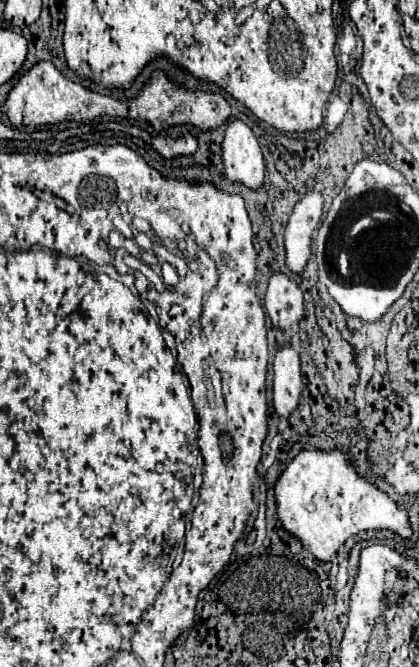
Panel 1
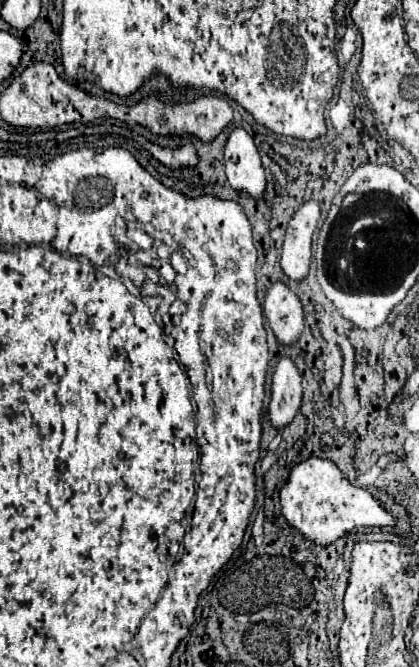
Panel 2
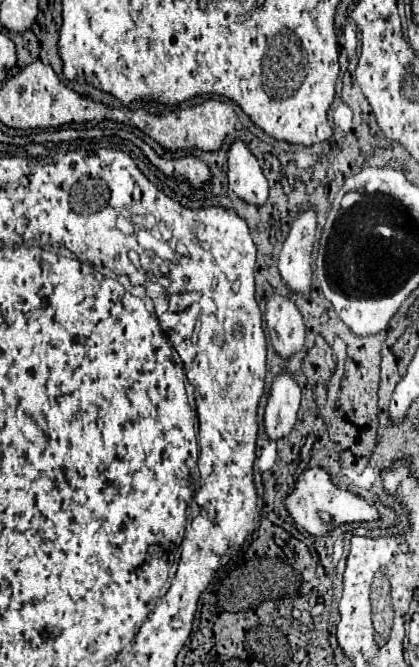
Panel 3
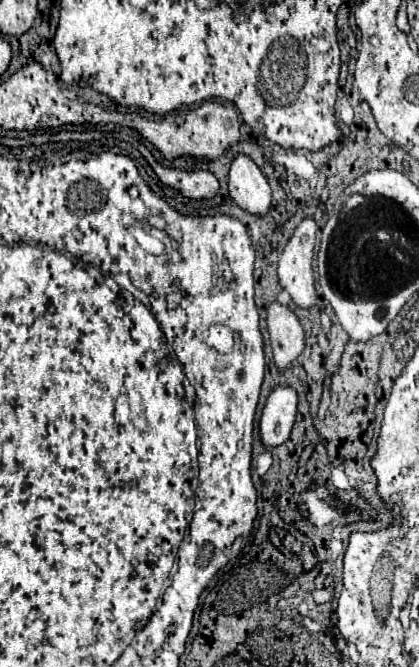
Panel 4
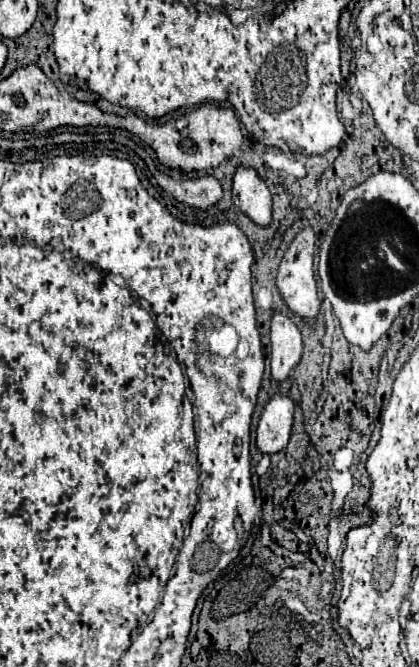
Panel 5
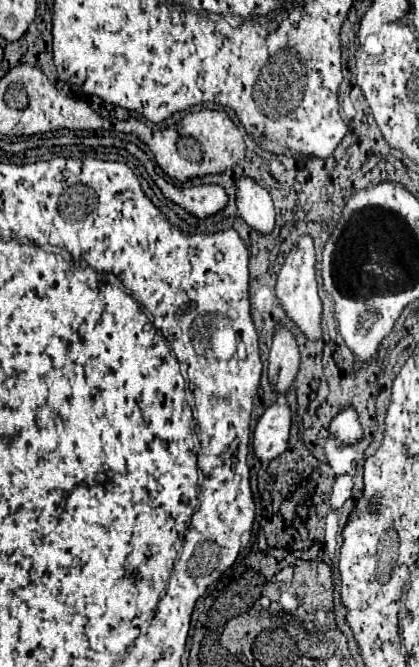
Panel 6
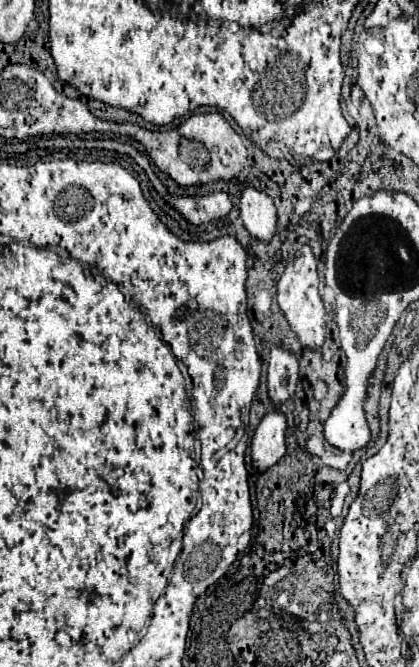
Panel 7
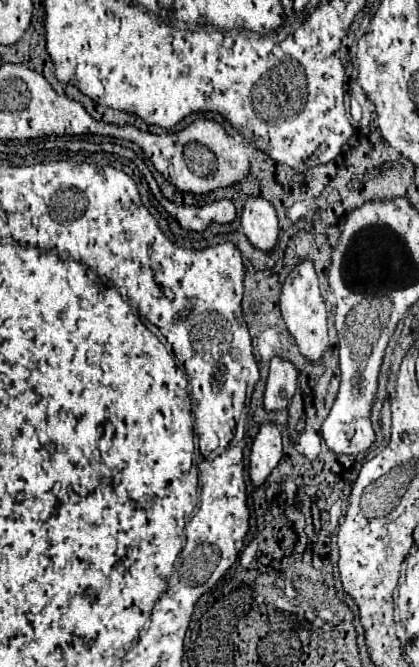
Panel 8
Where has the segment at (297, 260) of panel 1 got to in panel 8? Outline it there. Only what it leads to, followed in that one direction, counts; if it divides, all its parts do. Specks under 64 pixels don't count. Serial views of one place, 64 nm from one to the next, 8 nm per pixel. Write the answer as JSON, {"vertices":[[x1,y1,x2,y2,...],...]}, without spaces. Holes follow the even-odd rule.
{"vertices":[[302,258,286,276,282,292,280,292,280,310,282,310,282,318,288,326,288,332,296,338,300,352,310,360,318,360,322,356,322,352,328,348,328,332,326,332,328,314,326,314,326,306,320,296,318,276,316,276,312,260]]}

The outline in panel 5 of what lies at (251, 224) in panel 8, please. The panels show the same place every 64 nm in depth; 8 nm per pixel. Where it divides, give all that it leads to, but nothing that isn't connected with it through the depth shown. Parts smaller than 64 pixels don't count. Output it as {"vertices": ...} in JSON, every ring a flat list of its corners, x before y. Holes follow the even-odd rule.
{"vertices":[[242,164,236,168,232,202,256,224,268,226,272,222,272,194,254,168]]}

